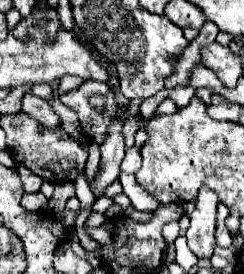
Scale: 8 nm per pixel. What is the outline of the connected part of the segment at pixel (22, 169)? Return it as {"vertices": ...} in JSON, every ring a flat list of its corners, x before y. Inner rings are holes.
{"vertices":[[19,165,17,171,19,171,19,175,21,175,21,181,23,181,27,193,35,193,35,191,41,189,41,185,43,185,43,179,41,179,41,177,33,175,25,165]]}

